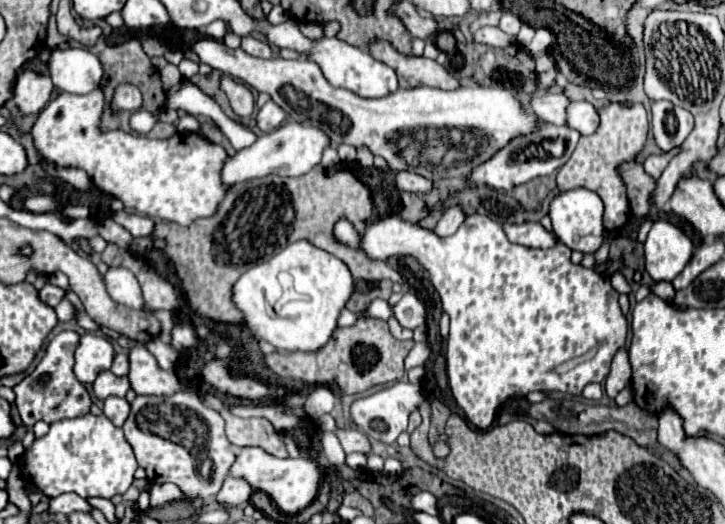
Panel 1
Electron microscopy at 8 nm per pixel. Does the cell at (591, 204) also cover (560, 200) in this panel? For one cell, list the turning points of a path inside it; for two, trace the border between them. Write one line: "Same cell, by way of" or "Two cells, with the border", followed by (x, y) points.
Same cell, by way of (575, 207)

